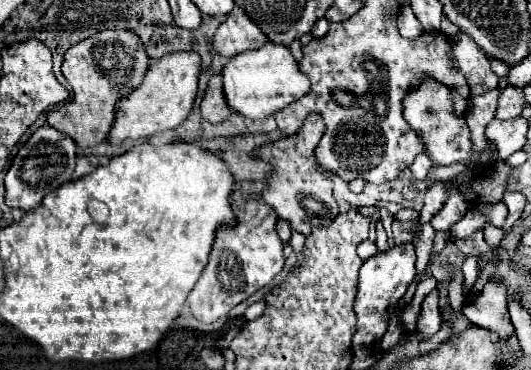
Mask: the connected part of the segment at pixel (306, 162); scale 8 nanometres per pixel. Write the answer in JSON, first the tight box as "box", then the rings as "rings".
{"box":[257,113,339,235],"rings":[[[311,113],[299,133],[257,149],[259,157],[273,161],[271,177],[263,189],[265,203],[269,203],[277,211],[279,219],[289,221],[291,229],[303,235],[311,235],[315,227],[329,227],[339,213],[339,207],[333,199],[333,183],[321,173],[321,167],[313,157],[313,149],[317,147],[323,131],[325,123],[317,117],[317,113]]]}

